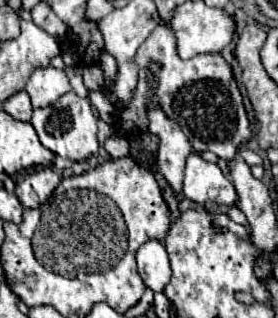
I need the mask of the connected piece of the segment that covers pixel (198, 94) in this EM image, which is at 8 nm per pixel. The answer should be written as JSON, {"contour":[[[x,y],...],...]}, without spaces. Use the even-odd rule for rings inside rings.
{"contour":[[[160,24],[150,34],[150,38],[140,46],[136,54],[136,64],[140,68],[140,82],[138,82],[132,106],[116,104],[120,126],[126,132],[134,128],[138,130],[148,128],[146,106],[148,106],[148,98],[154,96],[158,106],[162,106],[164,112],[180,124],[182,132],[188,136],[196,152],[210,150],[226,160],[236,158],[238,148],[246,146],[246,142],[250,140],[252,126],[250,126],[250,120],[248,120],[248,114],[242,102],[240,88],[234,80],[232,66],[224,60],[222,54],[200,54],[196,58],[182,60],[176,50],[174,30],[166,24]],[[154,60],[162,64],[162,70],[158,74],[160,84],[156,90],[152,90],[150,84],[146,84],[146,64]]]}

